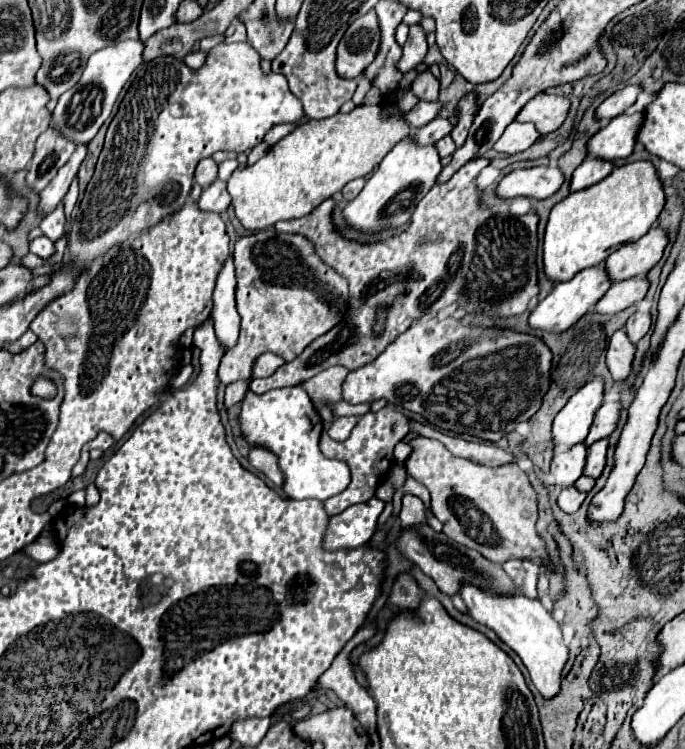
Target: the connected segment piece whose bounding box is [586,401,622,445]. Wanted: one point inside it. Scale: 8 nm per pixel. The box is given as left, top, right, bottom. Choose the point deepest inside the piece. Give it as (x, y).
(608, 415)

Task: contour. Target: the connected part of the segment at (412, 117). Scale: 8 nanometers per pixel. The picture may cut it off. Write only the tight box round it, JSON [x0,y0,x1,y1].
[406,101,444,129]

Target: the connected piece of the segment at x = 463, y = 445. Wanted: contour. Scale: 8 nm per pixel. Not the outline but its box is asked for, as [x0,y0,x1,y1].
[412,421,514,467]

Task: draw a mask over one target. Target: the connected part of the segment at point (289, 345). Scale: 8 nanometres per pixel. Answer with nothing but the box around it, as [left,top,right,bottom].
[218,229,348,385]

